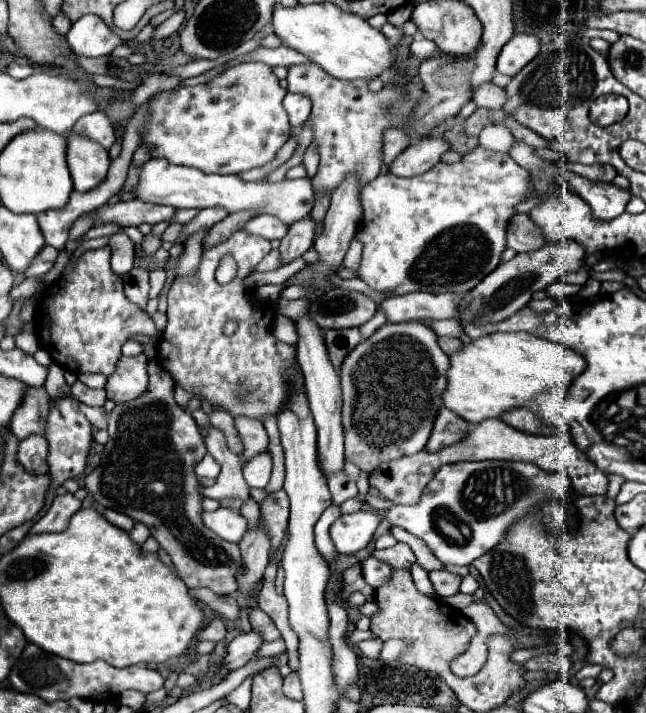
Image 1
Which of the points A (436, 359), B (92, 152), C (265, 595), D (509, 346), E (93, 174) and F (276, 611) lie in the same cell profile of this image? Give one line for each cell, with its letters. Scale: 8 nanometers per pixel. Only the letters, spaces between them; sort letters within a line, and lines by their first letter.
A
B E
C F
D

